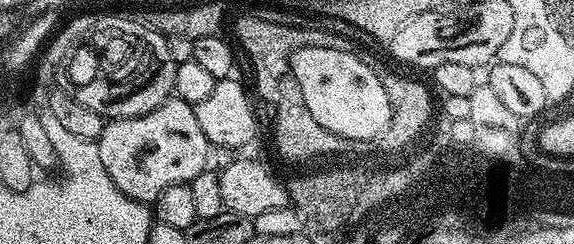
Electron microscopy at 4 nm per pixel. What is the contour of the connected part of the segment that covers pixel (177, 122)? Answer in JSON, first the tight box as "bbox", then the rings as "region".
{"bbox":[96,98,212,206],"region":[[[171,98],[143,116],[127,120],[110,120],[96,140],[100,162],[108,170],[108,178],[128,198],[150,206],[168,190],[168,186],[189,184],[196,174],[207,171],[212,160],[212,145],[196,122],[194,105]]]}

